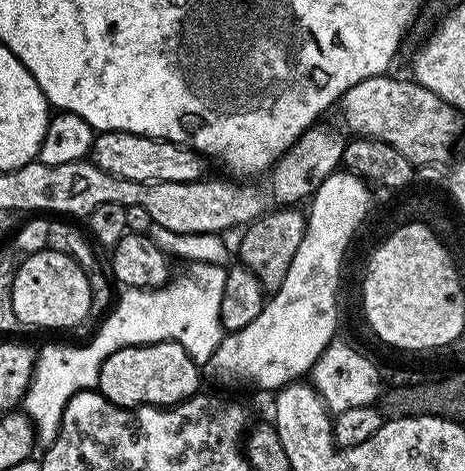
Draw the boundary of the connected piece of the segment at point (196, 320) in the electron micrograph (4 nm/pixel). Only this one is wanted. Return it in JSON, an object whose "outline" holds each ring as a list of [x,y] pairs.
{"outline":[[[192,262],[179,276],[162,287],[133,287],[122,292],[115,308],[99,327],[99,332],[84,347],[62,347],[47,343],[37,351],[35,372],[24,395],[22,410],[35,425],[37,443],[46,449],[53,445],[61,429],[65,405],[82,391],[98,388],[101,365],[109,353],[122,347],[140,347],[143,343],[179,343],[200,365],[210,364],[211,354],[224,337],[219,320],[221,293],[225,293],[226,270],[222,266]]]}

